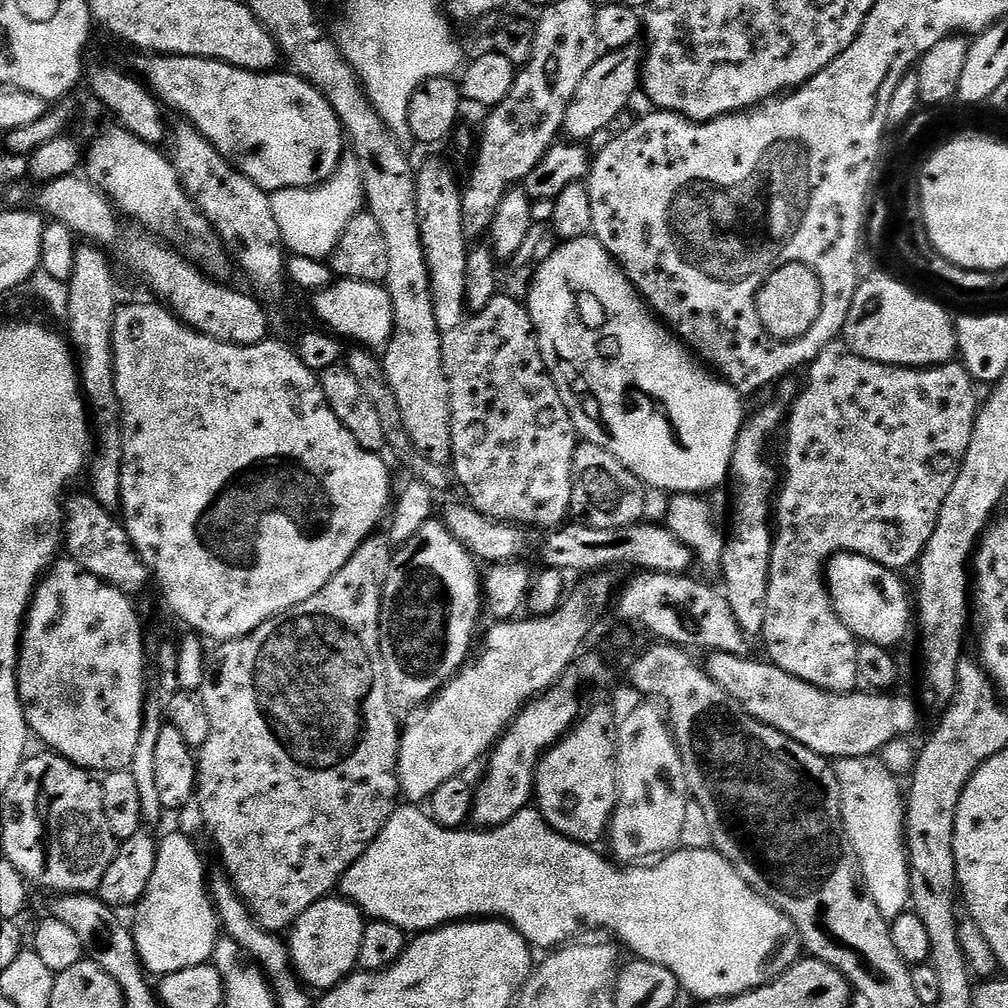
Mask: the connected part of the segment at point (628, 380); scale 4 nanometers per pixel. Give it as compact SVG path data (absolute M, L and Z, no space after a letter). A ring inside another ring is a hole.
M589 234L573 240L565 239L563 243L558 245L537 268L534 268L532 285L528 288L526 297L526 307L536 331L536 341L542 358L546 362L554 386L558 386L558 394L562 394L562 402L574 422L577 433L587 443L614 454L614 458L618 458L618 462L622 462L622 466L626 466L626 470L633 472L640 479L640 483L648 488L657 488L669 494L707 494L706 492L718 487L723 480L725 483L730 476L736 439L746 419L745 401L740 392L731 388L725 380L720 379L703 363L694 359L693 353L689 351L684 341L661 323L656 313L648 307L644 297L636 291L630 278L620 269L619 264L613 260L612 255L604 249L602 242L598 242L595 236Z

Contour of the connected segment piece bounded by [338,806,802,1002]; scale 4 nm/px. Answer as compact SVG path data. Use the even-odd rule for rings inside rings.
M535 806L523 808L518 814L514 814L514 818L510 818L510 822L497 828L468 831L442 827L438 822L432 820L431 815L423 807L397 807L390 822L386 822L386 826L382 826L376 841L364 851L362 858L358 858L358 862L354 862L354 866L350 866L350 870L346 870L346 874L338 885L339 895L356 905L365 917L390 922L401 928L406 934L430 932L433 928L442 928L445 924L455 924L465 920L491 918L503 920L504 923L512 925L515 932L522 934L522 938L528 941L533 949L555 950L567 945L575 937L572 935L582 931L583 928L605 928L606 931L613 932L617 936L615 939L621 945L624 943L632 951L633 957L649 960L658 966L666 966L666 970L670 970L670 974L674 974L674 978L678 978L681 989L687 995L689 992L690 995L697 996L701 1002L725 1000L731 996L754 990L758 986L766 986L766 982L774 982L774 978L778 978L786 970L790 970L790 966L794 966L796 961L801 959L802 945L794 922L790 922L790 918L781 908L775 908L767 898L754 891L746 882L746 878L742 878L742 874L738 874L738 870L734 870L734 866L730 866L730 862L726 862L726 858L722 858L722 854L713 847L702 850L690 850L689 848L673 850L663 858L657 859L651 866L621 866L609 859L607 855L605 855L606 857L599 856L595 847L579 844L569 840L561 832L555 832L544 820L539 808Z

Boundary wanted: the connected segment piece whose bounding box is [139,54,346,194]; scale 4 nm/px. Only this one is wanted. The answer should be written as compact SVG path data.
M148 54L143 59L139 75L159 103L195 124L236 169L265 192L314 188L340 167L346 133L330 102L301 76L288 70L248 72L201 56Z

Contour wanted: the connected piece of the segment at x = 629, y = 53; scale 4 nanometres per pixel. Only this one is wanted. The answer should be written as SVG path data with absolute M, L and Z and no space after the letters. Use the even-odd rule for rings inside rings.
M633 46L630 48L619 48L613 52L605 51L598 58L598 62L594 62L594 66L590 66L590 70L586 70L586 78L582 78L582 82L579 84L578 90L566 110L562 132L569 141L591 141L592 136L598 134L598 130L603 128L611 129L613 127L612 123L623 114L624 107L631 102L632 95L638 92L642 84L642 52L641 49L638 49L639 47Z

